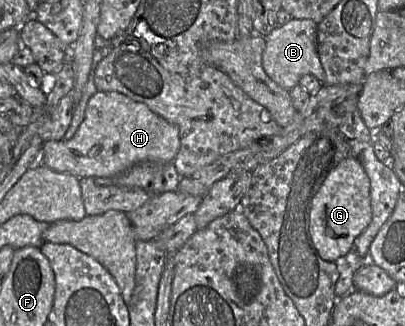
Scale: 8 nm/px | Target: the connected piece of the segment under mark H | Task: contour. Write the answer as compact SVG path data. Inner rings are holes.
M98 91L88 100L85 117L70 140L46 141L41 164L82 177L112 177L142 161L173 163L180 149L179 127L118 92Z

